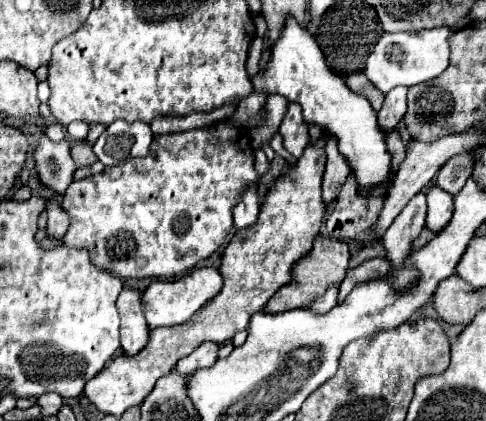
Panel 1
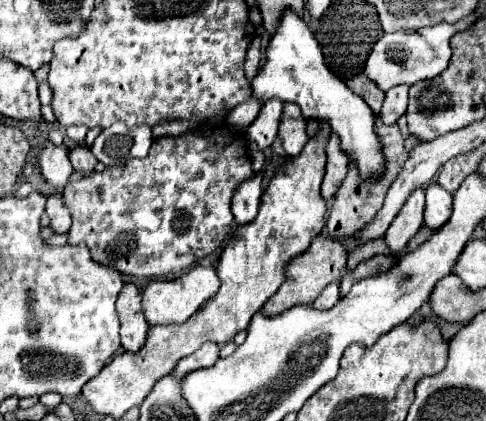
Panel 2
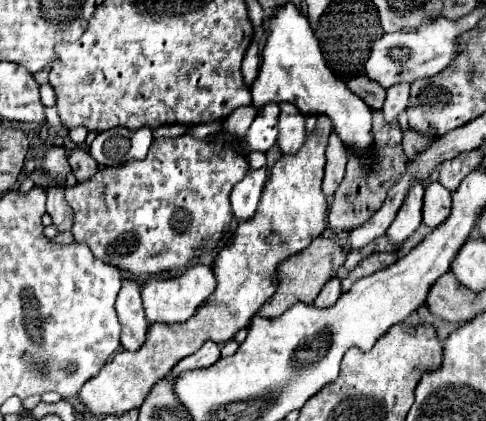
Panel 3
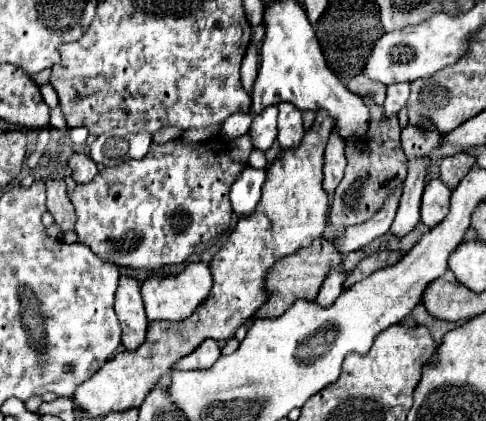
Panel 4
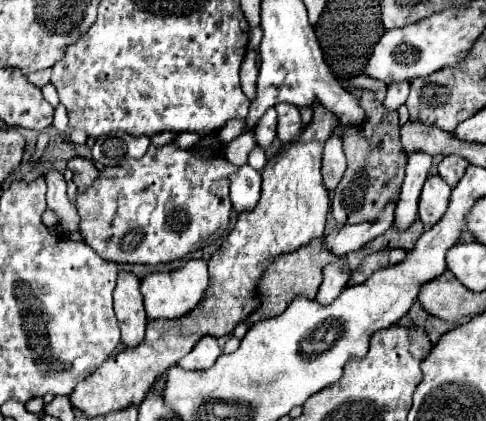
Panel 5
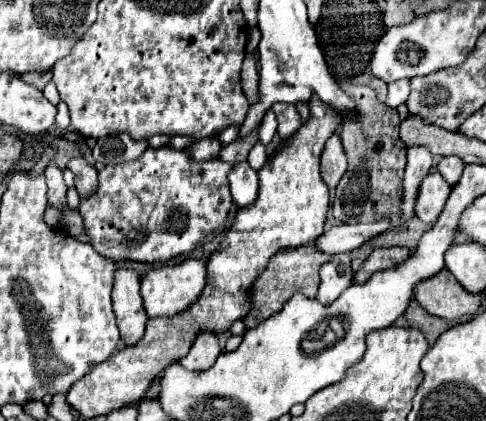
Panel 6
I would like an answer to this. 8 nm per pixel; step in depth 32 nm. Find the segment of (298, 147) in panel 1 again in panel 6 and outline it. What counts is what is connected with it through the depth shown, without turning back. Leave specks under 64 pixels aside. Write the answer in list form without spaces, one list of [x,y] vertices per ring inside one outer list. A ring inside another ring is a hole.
[[[278,102],[272,106],[272,110],[276,112],[276,118],[278,118],[278,136],[282,140],[288,140],[290,136],[294,136],[298,132],[298,128],[302,126],[302,120],[300,120],[296,106]]]

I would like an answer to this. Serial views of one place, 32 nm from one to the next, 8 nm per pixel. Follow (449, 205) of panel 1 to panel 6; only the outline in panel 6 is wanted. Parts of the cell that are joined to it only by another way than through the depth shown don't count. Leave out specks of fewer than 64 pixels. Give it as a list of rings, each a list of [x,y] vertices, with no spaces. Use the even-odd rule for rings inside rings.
[[[430,172],[424,180],[422,180],[422,186],[420,186],[420,192],[418,192],[418,198],[416,198],[416,216],[432,226],[440,212],[444,210],[444,204],[450,196],[450,184],[438,174],[438,172]]]

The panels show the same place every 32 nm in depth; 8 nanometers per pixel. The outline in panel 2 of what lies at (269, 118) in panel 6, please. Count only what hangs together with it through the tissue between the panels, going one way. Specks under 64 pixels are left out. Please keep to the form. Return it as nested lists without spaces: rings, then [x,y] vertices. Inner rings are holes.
[[[266,100],[258,118],[254,124],[248,128],[248,146],[250,150],[266,150],[276,134],[278,134],[278,124],[282,116],[282,106],[284,102],[280,100]]]

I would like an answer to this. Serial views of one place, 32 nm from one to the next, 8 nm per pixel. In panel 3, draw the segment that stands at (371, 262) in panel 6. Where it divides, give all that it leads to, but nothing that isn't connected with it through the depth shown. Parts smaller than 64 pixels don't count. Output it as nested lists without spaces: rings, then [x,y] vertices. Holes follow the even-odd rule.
[[[382,252],[382,254],[372,254],[370,258],[362,260],[362,262],[342,280],[342,292],[348,292],[350,286],[352,286],[356,280],[360,280],[360,278],[364,278],[364,276],[370,276],[370,274],[382,270],[382,268],[388,268],[388,266],[394,264],[396,260],[398,260],[396,254],[386,254],[386,252]]]

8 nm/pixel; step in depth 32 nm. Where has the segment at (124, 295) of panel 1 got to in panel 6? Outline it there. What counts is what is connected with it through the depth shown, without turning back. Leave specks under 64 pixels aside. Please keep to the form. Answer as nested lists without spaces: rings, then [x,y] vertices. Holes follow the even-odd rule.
[[[116,270],[112,302],[122,342],[126,346],[134,346],[144,336],[144,328],[148,322],[140,296],[140,276],[134,270]]]

